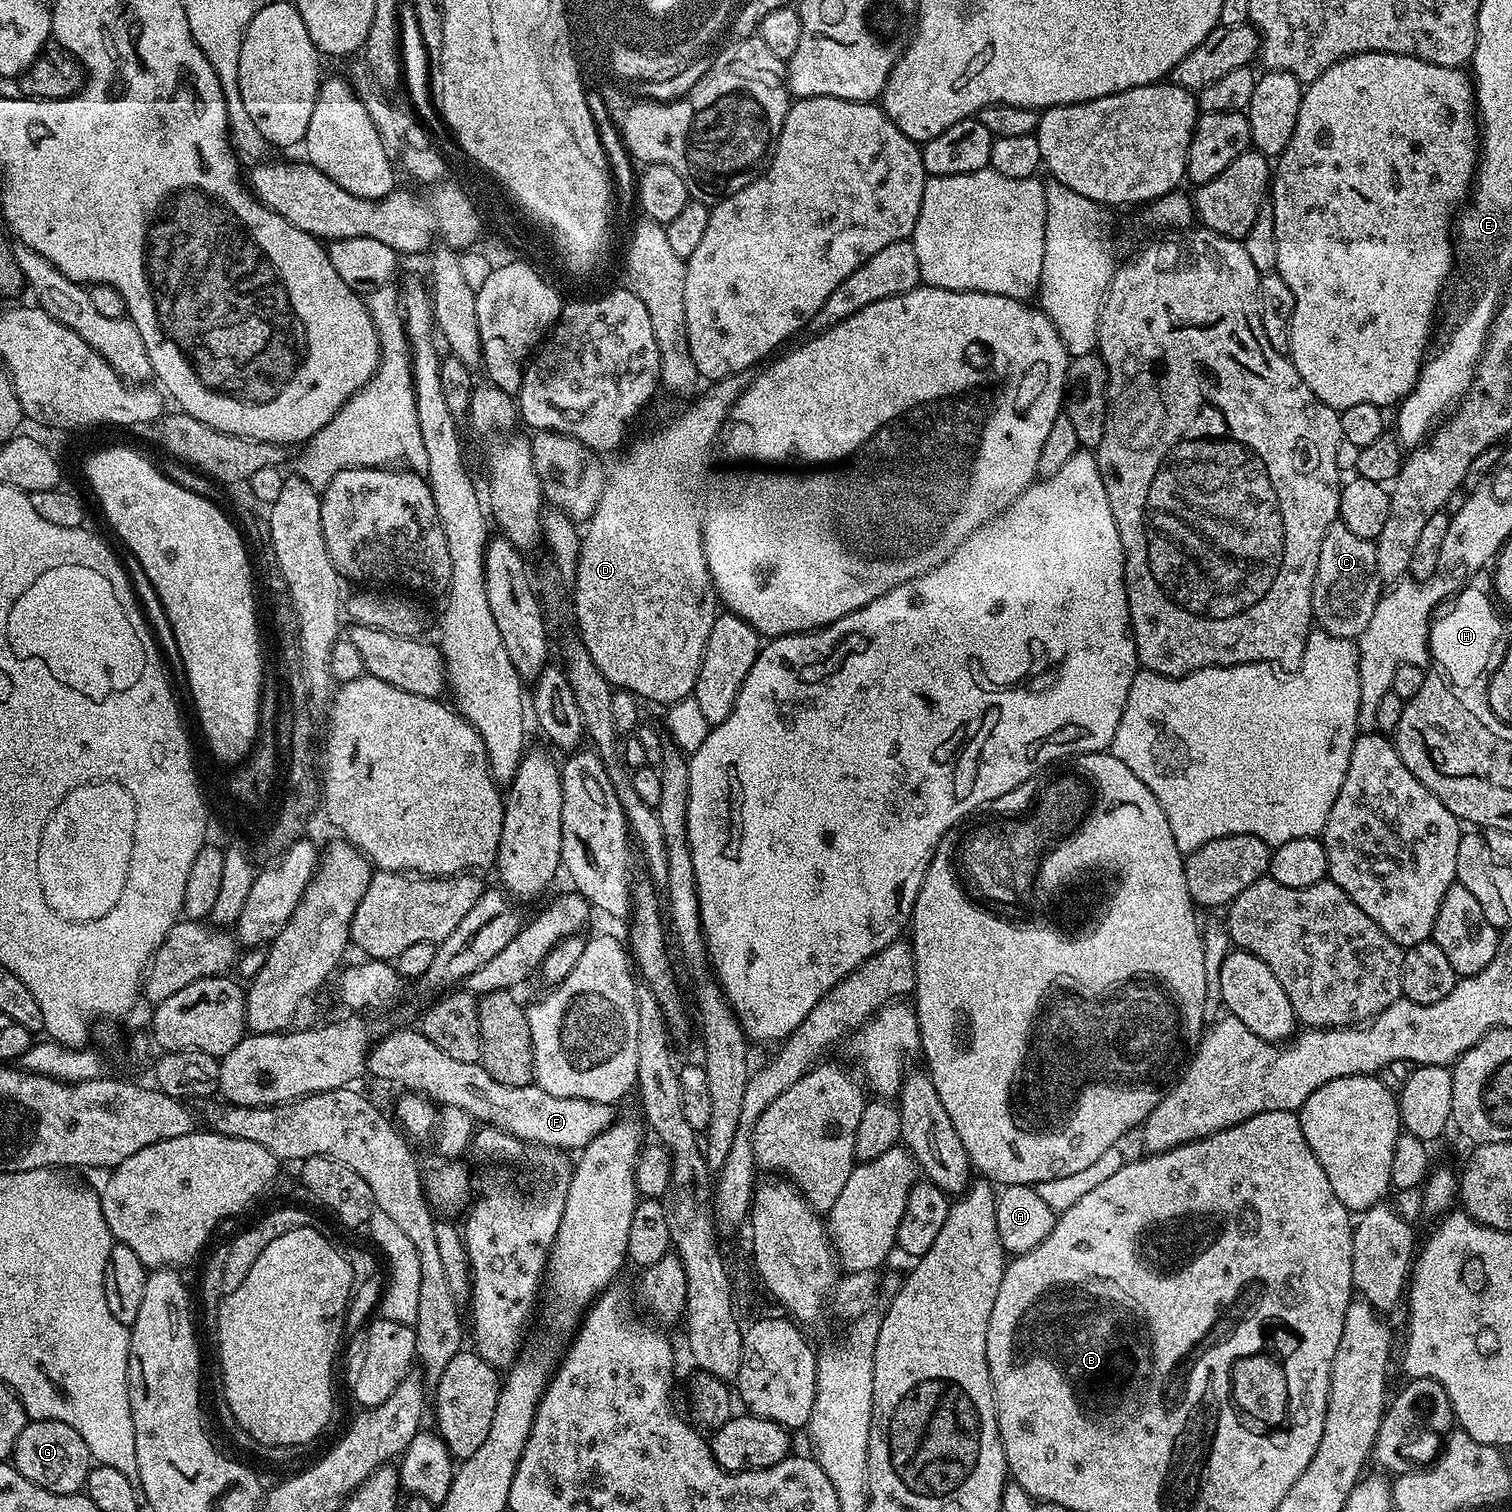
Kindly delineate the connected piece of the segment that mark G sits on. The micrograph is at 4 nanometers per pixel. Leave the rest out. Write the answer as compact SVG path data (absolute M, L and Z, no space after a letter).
M34 1420L18 1434L18 1442L10 1457L11 1463L30 1482L50 1490L54 1494L77 1494L87 1485L88 1473L94 1461L82 1434L74 1426L57 1420Z

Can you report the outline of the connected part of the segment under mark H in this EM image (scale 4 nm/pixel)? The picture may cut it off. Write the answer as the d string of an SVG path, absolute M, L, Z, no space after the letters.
M1484 570L1477 572L1457 593L1452 608L1442 618L1437 617L1429 627L1431 659L1438 662L1443 675L1455 689L1472 687L1484 670L1489 669L1488 664L1502 634L1502 624L1490 600L1493 592L1493 577Z

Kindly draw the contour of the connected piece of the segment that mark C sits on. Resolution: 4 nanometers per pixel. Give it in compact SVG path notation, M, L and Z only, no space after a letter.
M1339 520L1328 527L1326 538L1322 538L1322 550L1318 554L1318 570L1314 574L1314 590L1312 591L1312 618L1319 631L1329 632L1343 640L1355 641L1366 630L1370 618L1374 618L1374 610L1382 595L1382 581L1376 573L1376 546L1373 541L1358 538Z

